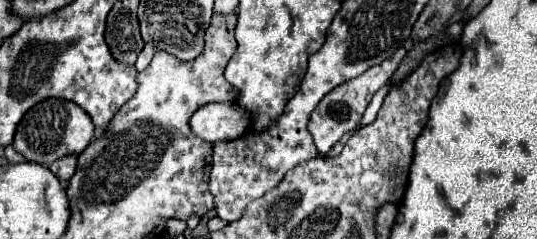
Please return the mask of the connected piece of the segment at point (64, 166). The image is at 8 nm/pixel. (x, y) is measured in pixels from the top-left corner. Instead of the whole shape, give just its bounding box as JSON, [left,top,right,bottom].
[49,155,77,185]

